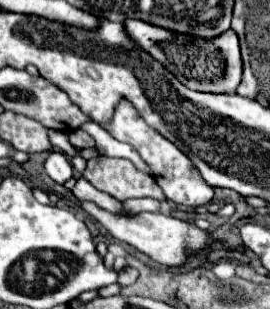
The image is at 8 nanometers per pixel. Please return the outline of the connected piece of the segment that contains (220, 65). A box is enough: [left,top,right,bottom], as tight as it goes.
[126,19,242,93]

